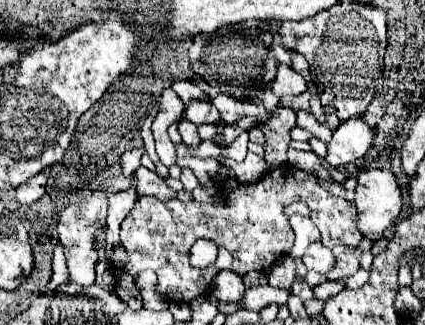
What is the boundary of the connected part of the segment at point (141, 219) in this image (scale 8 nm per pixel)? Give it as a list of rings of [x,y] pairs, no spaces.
[[[288,165],[282,169],[274,169],[270,171],[264,179],[260,179],[258,183],[252,185],[240,185],[234,191],[226,193],[226,199],[220,207],[214,207],[210,203],[198,203],[198,201],[188,201],[182,203],[178,199],[172,201],[160,201],[160,199],[152,199],[152,197],[140,197],[134,205],[134,209],[128,213],[128,217],[122,221],[122,229],[120,229],[120,237],[122,237],[122,245],[128,251],[128,259],[124,263],[122,269],[130,271],[130,275],[138,275],[144,269],[154,269],[158,275],[158,289],[164,297],[172,299],[172,301],[182,301],[188,303],[190,299],[198,296],[206,295],[210,291],[212,279],[218,273],[214,265],[204,267],[204,269],[194,269],[188,263],[188,251],[194,245],[194,241],[198,237],[204,239],[212,239],[216,241],[216,245],[224,245],[230,255],[234,257],[232,263],[232,271],[236,275],[246,275],[250,271],[268,271],[280,257],[289,254],[294,244],[295,235],[292,231],[287,215],[284,215],[284,207],[296,201],[306,201],[310,207],[310,217],[314,219],[320,235],[322,235],[322,245],[324,247],[334,247],[334,245],[350,245],[350,247],[358,247],[362,233],[358,233],[356,227],[356,207],[354,203],[342,199],[342,197],[334,197],[332,193],[328,193],[326,189],[316,189],[316,185],[288,185]]]

